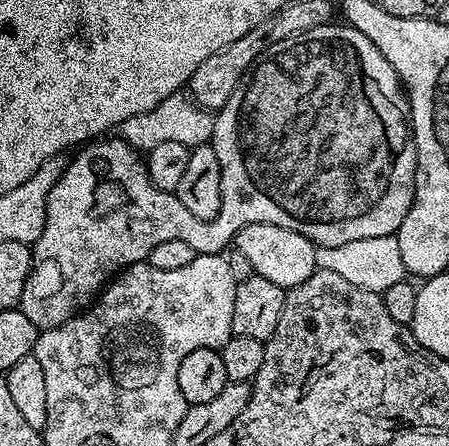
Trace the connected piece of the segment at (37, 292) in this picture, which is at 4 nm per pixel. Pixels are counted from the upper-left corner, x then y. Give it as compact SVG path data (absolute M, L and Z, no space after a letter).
M330 24L311 28L305 34L267 47L253 61L251 69L242 74L241 83L237 85L235 92L227 100L227 104L221 110L216 111L211 145L219 156L221 207L214 218L199 220L195 216L186 214L183 204L174 191L160 190L151 182L151 176L145 167L144 157L134 146L127 144L124 138L105 136L100 140L82 145L74 153L78 154L74 158L68 159L63 176L59 176L55 188L51 188L51 192L47 196L43 232L37 242L32 243L31 246L33 267L27 276L27 284L23 288L19 307L23 316L27 316L27 320L31 320L31 324L35 324L38 331L50 330L63 324L74 314L82 313L100 295L106 283L120 274L124 267L146 261L151 248L155 248L155 244L165 243L166 240L184 240L192 248L194 255L198 255L221 254L228 251L231 243L237 237L239 228L247 228L247 224L255 224L256 222L279 224L279 228L291 228L291 232L299 232L303 236L307 236L307 240L311 240L316 247L338 246L339 244L347 244L351 240L371 240L375 236L396 234L413 203L415 176L417 175L417 149L413 143L409 100L401 85L400 78L397 77L395 68L391 64L387 64L383 52L379 52L379 48L375 48L375 44L371 40L367 40L367 36L363 36L363 32L359 32L355 27L348 24L337 25Z

